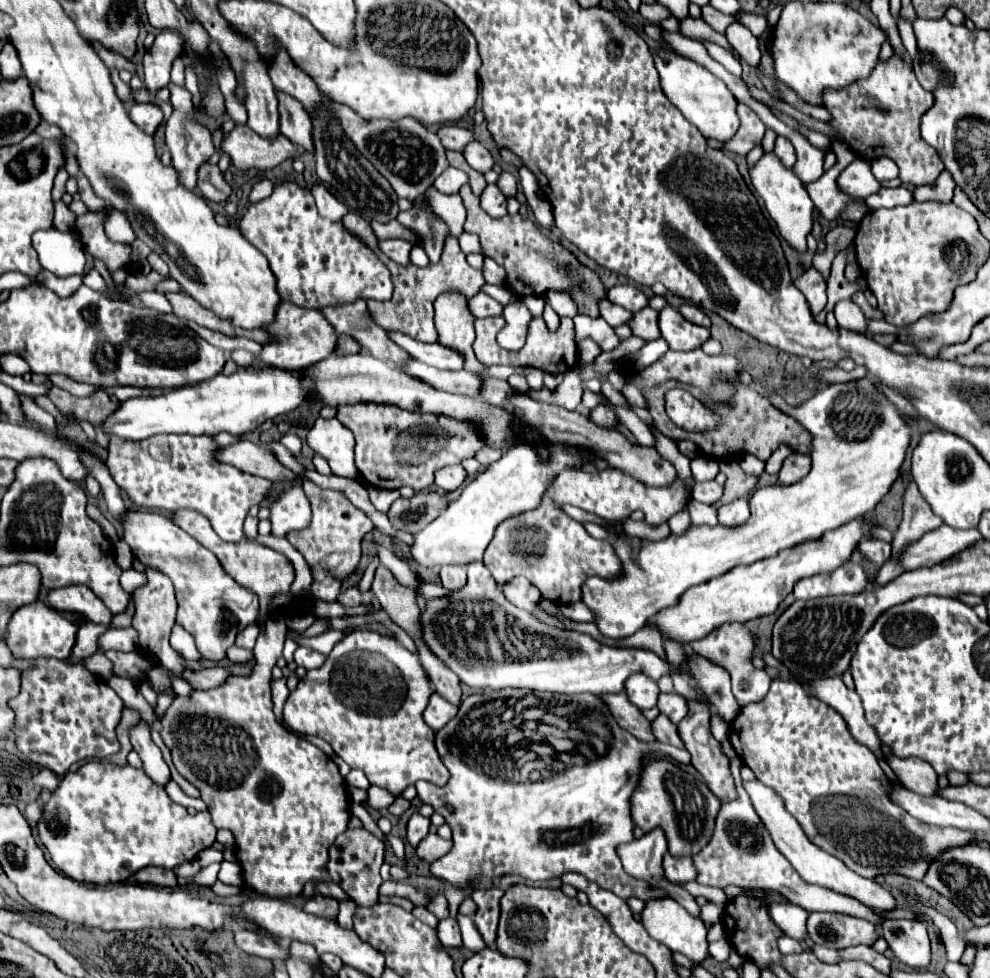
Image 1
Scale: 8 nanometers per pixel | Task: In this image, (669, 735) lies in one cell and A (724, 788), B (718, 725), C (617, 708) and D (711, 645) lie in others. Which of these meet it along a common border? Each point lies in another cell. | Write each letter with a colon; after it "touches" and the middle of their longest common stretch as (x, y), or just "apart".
A: touches (680, 736)
B: apart
C: touches (651, 731)
D: apart

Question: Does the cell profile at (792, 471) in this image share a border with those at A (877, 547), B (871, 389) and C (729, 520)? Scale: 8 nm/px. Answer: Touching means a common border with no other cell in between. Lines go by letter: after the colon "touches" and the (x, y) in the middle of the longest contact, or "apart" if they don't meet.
A: apart
B: touches (802, 477)
C: apart

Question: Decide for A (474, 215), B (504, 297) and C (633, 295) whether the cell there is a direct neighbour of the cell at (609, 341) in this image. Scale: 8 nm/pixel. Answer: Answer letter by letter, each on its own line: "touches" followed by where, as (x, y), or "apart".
A: touches (588, 315)
B: apart
C: apart

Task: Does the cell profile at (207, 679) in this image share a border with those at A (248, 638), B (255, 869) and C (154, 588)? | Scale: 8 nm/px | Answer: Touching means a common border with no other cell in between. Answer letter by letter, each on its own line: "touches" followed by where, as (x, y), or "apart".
A: apart
B: touches (213, 687)
C: touches (191, 670)

